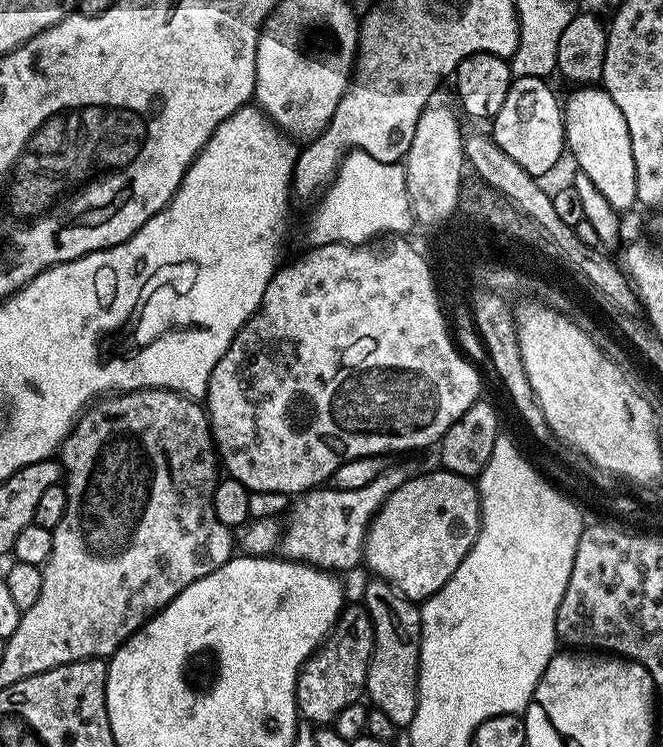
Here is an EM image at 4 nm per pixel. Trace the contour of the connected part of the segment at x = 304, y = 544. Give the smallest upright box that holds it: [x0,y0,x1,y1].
[279,464,410,574]

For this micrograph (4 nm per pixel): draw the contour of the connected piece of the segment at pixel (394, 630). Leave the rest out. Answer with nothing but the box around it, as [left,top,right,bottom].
[362,578,420,730]

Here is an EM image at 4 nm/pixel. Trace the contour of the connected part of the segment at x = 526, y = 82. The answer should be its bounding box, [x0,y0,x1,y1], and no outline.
[490,77,566,178]

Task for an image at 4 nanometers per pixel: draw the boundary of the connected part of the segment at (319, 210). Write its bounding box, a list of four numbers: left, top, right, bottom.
[308,150,414,244]

